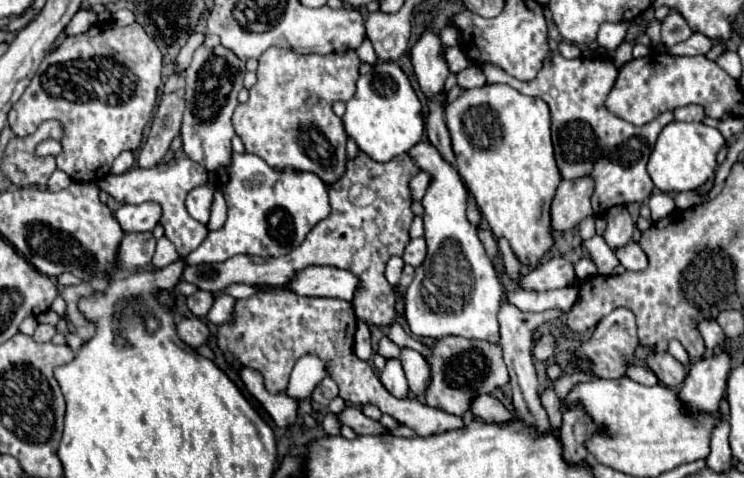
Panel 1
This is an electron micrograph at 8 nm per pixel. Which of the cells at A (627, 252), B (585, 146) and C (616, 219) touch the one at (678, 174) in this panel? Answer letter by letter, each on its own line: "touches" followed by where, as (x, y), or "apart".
A: apart
B: touches (651, 153)
C: apart

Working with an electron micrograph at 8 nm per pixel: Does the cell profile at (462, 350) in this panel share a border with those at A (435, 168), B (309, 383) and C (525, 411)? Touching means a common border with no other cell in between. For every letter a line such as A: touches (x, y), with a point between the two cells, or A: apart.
A: touches (468, 338)
B: apart
C: touches (504, 360)

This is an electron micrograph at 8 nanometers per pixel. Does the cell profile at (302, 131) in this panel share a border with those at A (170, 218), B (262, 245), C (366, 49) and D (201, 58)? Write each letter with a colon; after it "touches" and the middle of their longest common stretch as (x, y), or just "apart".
A: apart
B: touches (287, 168)
C: touches (357, 57)
D: touches (231, 120)

